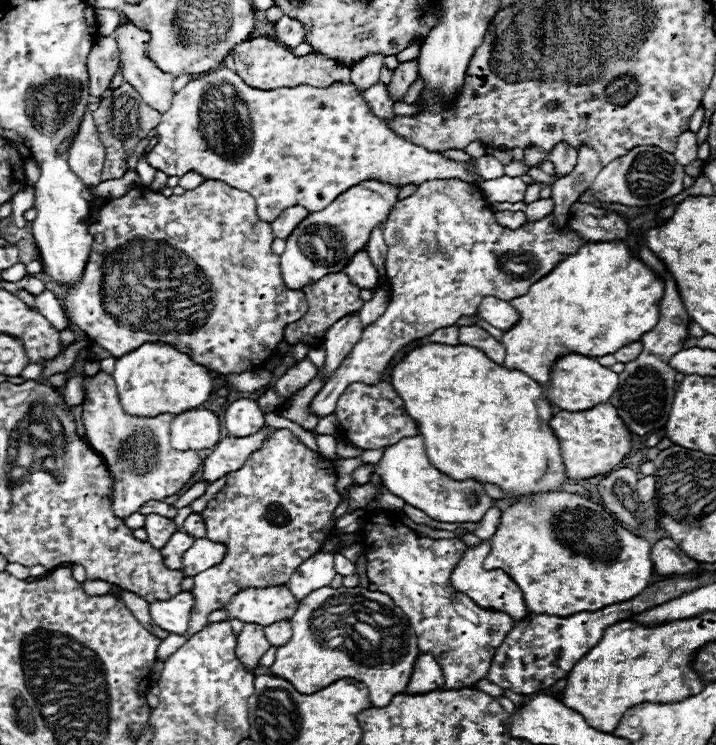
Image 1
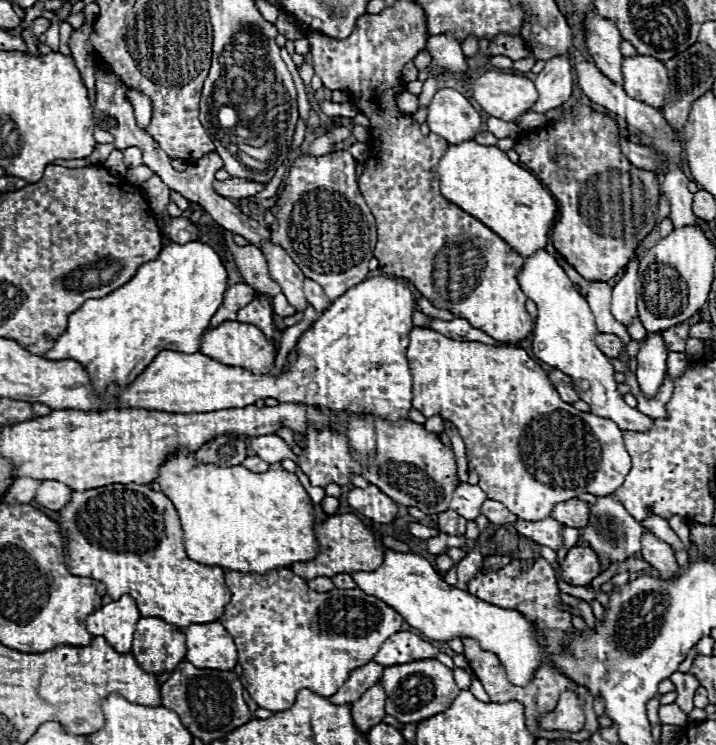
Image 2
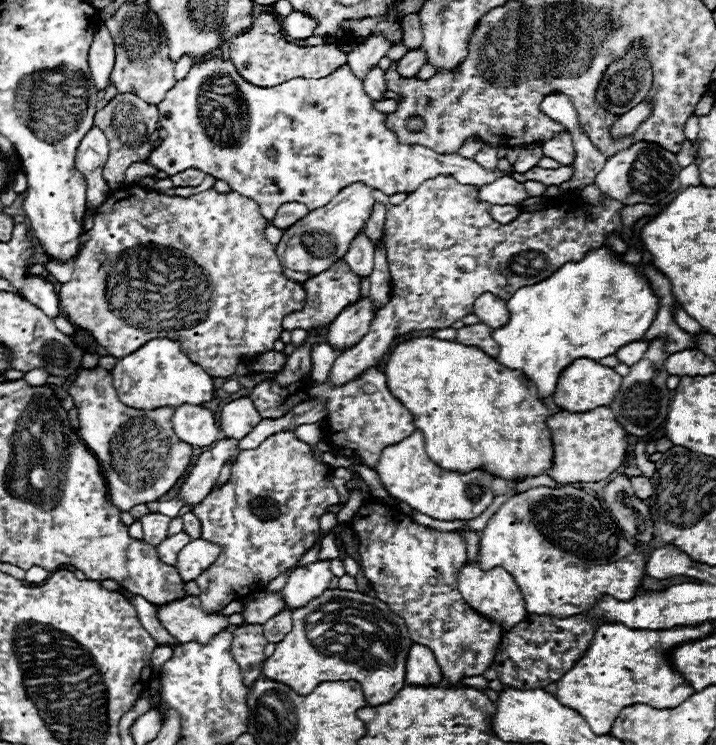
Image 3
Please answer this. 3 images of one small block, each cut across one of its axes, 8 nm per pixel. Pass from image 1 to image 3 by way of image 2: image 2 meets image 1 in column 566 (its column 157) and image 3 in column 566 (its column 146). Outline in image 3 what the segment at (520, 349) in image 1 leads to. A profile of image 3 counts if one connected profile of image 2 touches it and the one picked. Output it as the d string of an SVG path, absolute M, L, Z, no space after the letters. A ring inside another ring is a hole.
M610 246L590 250L578 262L566 262L550 278L520 288L510 300L508 310L512 312L510 322L492 332L494 340L500 346L500 364L512 370L522 370L538 388L540 398L548 398L556 390L558 374L572 362L576 356L588 356L590 360L600 360L604 356L616 354L616 348L630 344L632 340L642 340L646 330L652 326L658 312L658 296L654 294L646 276L638 274L634 264L626 264L620 254Z

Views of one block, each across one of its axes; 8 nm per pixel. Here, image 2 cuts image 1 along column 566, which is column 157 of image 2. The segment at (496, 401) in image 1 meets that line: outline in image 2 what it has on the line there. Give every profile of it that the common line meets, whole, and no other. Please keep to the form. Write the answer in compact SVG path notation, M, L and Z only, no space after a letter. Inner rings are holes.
M176 454L160 466L156 478L162 492L172 500L184 528L184 546L192 560L206 566L220 566L244 574L268 574L270 570L290 568L290 564L314 560L318 542L314 536L314 506L298 476L286 472L282 464L270 464L268 472L250 472L244 466L196 466L194 454Z

